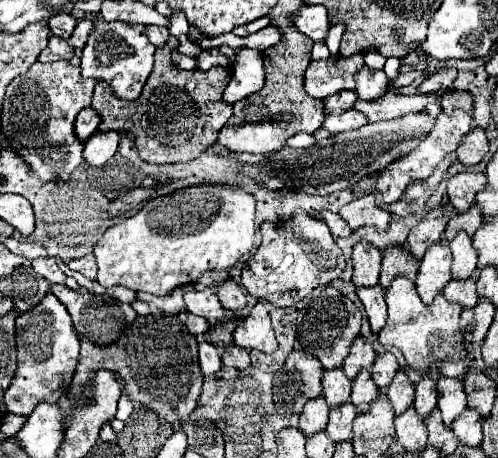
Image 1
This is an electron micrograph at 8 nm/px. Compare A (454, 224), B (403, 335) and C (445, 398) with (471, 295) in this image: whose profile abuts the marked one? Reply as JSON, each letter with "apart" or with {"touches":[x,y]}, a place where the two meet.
{"A":"apart","B":{"touches":[451,300]},"C":"apart"}

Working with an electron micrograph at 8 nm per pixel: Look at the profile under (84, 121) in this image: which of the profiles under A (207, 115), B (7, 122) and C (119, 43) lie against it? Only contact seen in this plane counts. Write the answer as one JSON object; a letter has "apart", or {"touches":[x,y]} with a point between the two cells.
{"A":{"touches":[99,115]},"B":{"touches":[74,124]},"C":"apart"}

